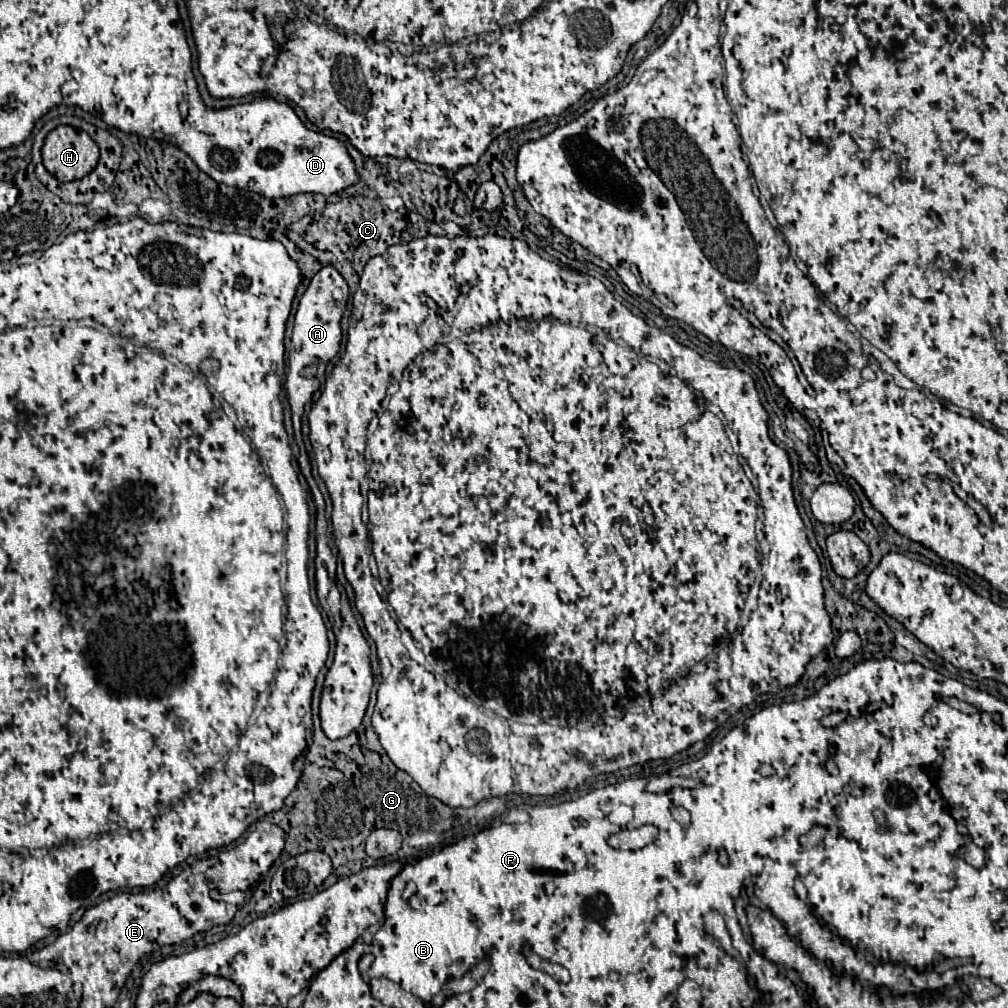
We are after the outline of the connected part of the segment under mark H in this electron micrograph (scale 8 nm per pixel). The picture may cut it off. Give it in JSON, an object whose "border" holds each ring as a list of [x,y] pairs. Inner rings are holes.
{"border":[[[60,125],[44,141],[42,163],[62,183],[82,179],[98,163],[98,145],[86,131]]]}

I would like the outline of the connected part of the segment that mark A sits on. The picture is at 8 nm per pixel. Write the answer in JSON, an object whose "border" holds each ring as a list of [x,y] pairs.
{"border":[[[332,265],[322,267],[314,275],[304,297],[300,299],[296,319],[294,319],[294,331],[292,331],[294,353],[290,353],[288,375],[286,375],[286,395],[292,407],[292,424],[296,443],[302,443],[300,423],[302,423],[304,407],[312,399],[320,383],[325,381],[327,364],[336,357],[340,349],[340,339],[342,339],[340,319],[342,319],[342,313],[346,311],[346,303],[348,303],[348,285]]]}

